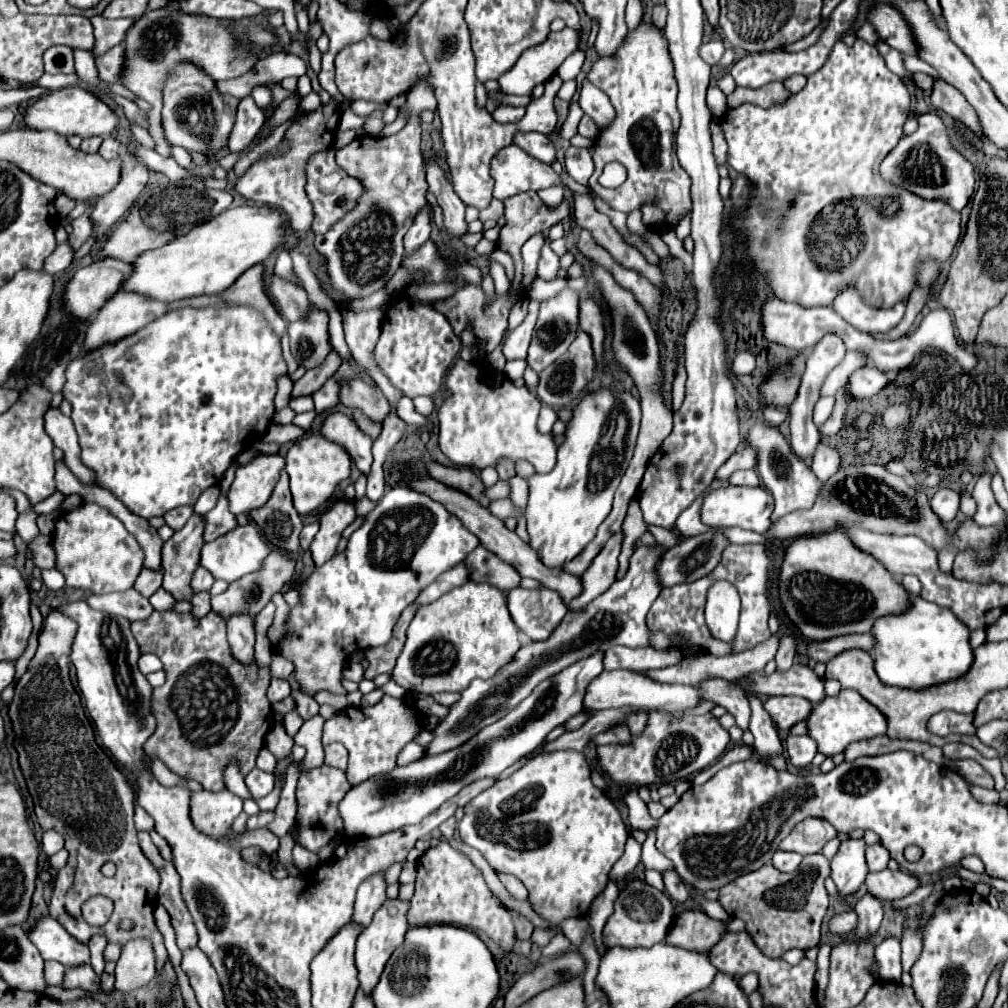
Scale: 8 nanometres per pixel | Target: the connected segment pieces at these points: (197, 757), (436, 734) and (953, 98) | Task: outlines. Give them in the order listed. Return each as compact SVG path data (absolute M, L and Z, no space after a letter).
M153 612L145 620L131 620L131 632L141 652L153 652L163 662L167 680L161 688L153 690L153 710L157 710L157 734L145 744L145 756L155 756L163 764L187 780L197 780L209 792L219 792L223 784L223 768L229 756L241 760L241 772L249 774L255 768L255 758L263 748L263 738L271 730L269 714L271 704L267 700L267 688L271 682L269 668L259 670L257 666L241 666L231 658L225 620L209 612L201 622L193 620L191 614L177 612Z
M641 544L633 556L629 558L629 570L625 578L617 580L605 594L593 600L583 612L573 614L567 612L561 626L549 636L545 642L523 644L519 652L507 662L497 674L489 680L473 680L467 690L461 692L461 700L449 708L449 714L439 720L433 728L433 740L425 746L425 756L435 756L447 750L453 750L465 744L477 730L501 720L503 714L513 710L521 700L525 700L533 688L545 678L561 672L563 668L575 664L581 658L591 656L597 650L607 650L609 646L647 646L649 630L645 626L645 616L649 612L649 592L645 584L651 588L651 578L661 578L657 574L657 566L663 558L665 550L657 550L649 544Z
M937 78L935 84L933 84L931 104L933 104L933 108L947 112L949 116L957 118L959 122L965 122L965 126L967 126L971 132L983 136L981 126L979 126L979 122L977 122L975 110L969 106L969 102L965 102L965 98L963 98L953 86L949 86L949 84L947 84L945 80L941 80L941 78Z

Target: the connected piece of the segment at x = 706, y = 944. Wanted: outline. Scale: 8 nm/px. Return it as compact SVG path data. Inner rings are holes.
M687 910L675 918L673 930L665 940L687 950L709 952L725 932L727 928L721 920L709 918L703 910Z

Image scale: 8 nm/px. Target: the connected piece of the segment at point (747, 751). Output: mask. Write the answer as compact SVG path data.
M733 746L713 766L709 766L709 778L713 778L721 768L725 768L729 764L735 764L735 762L745 762L749 758L753 758L751 748L747 748L747 746Z

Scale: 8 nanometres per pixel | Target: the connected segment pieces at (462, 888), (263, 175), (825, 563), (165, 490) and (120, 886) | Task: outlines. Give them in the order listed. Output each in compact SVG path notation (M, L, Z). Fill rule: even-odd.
M441 840L437 846L431 846L417 860L415 894L409 902L407 920L411 926L455 924L469 930L479 930L493 938L507 952L513 948L515 942L515 926L511 916L497 904L497 898L487 888L481 872L471 864L471 860L451 848L447 840Z
M331 98L329 104L325 104L317 110L297 114L293 118L293 124L287 128L287 132L283 136L283 142L287 144L287 148L279 154L267 152L263 156L259 156L247 168L247 172L241 178L237 178L235 190L247 200L253 200L257 204L261 202L261 204L267 204L267 206L273 206L273 208L279 208L281 212L285 212L288 216L288 227L293 232L301 234L311 230L314 212L311 208L311 202L307 198L307 192L305 192L305 182L307 182L305 180L305 176L307 176L305 166L313 154L325 152L333 146L335 134L339 128L339 118L345 108L349 108L349 106L339 104L339 100Z
M825 532L795 540L787 548L783 560L779 596L787 616L793 620L797 630L811 640L829 640L843 634L867 634L873 630L877 618L903 614L911 606L911 594L901 586L901 582L897 582L877 558L857 548L853 540L843 532Z
M249 306L179 308L179 310L171 310L171 312L163 314L161 318L147 324L143 330L139 330L115 344L103 344L99 350L85 350L81 356L71 360L65 370L67 382L63 386L63 396L73 406L71 420L75 422L75 430L79 434L81 462L89 470L93 470L95 480L101 488L115 494L133 514L149 520L153 516L163 516L165 512L169 512L177 506L185 506L185 504L193 506L197 502L197 498L201 496L201 492L207 490L209 486L219 484L225 470L235 462L235 458L243 450L249 450L253 446L253 442L259 440L267 432L271 418L275 414L273 398L277 394L277 378L283 374L287 374L287 366L283 370L279 338L273 334L271 326L261 318L261 314L257 314L257 310L253 310ZM97 364L101 364L101 368L97 372L89 370L89 366L97 366Z
M51 610L39 634L37 654L17 682L13 702L9 704L9 718L15 732L13 746L19 754L19 766L33 798L37 820L45 832L55 830L63 834L65 848L69 850L69 862L55 878L49 914L83 944L87 944L93 934L101 934L109 942L117 942L121 946L129 940L145 938L153 944L157 970L163 970L169 956L153 918L159 874L137 842L137 830L133 824L137 798L135 786L97 742L95 728L85 714L81 696L71 684L69 650L73 634L73 620ZM109 860L117 866L117 874L113 878L105 878L101 874L101 866ZM97 894L115 902L109 922L99 928L89 926L81 916L81 904ZM121 918L131 918L135 928L131 932L119 930L117 924Z

